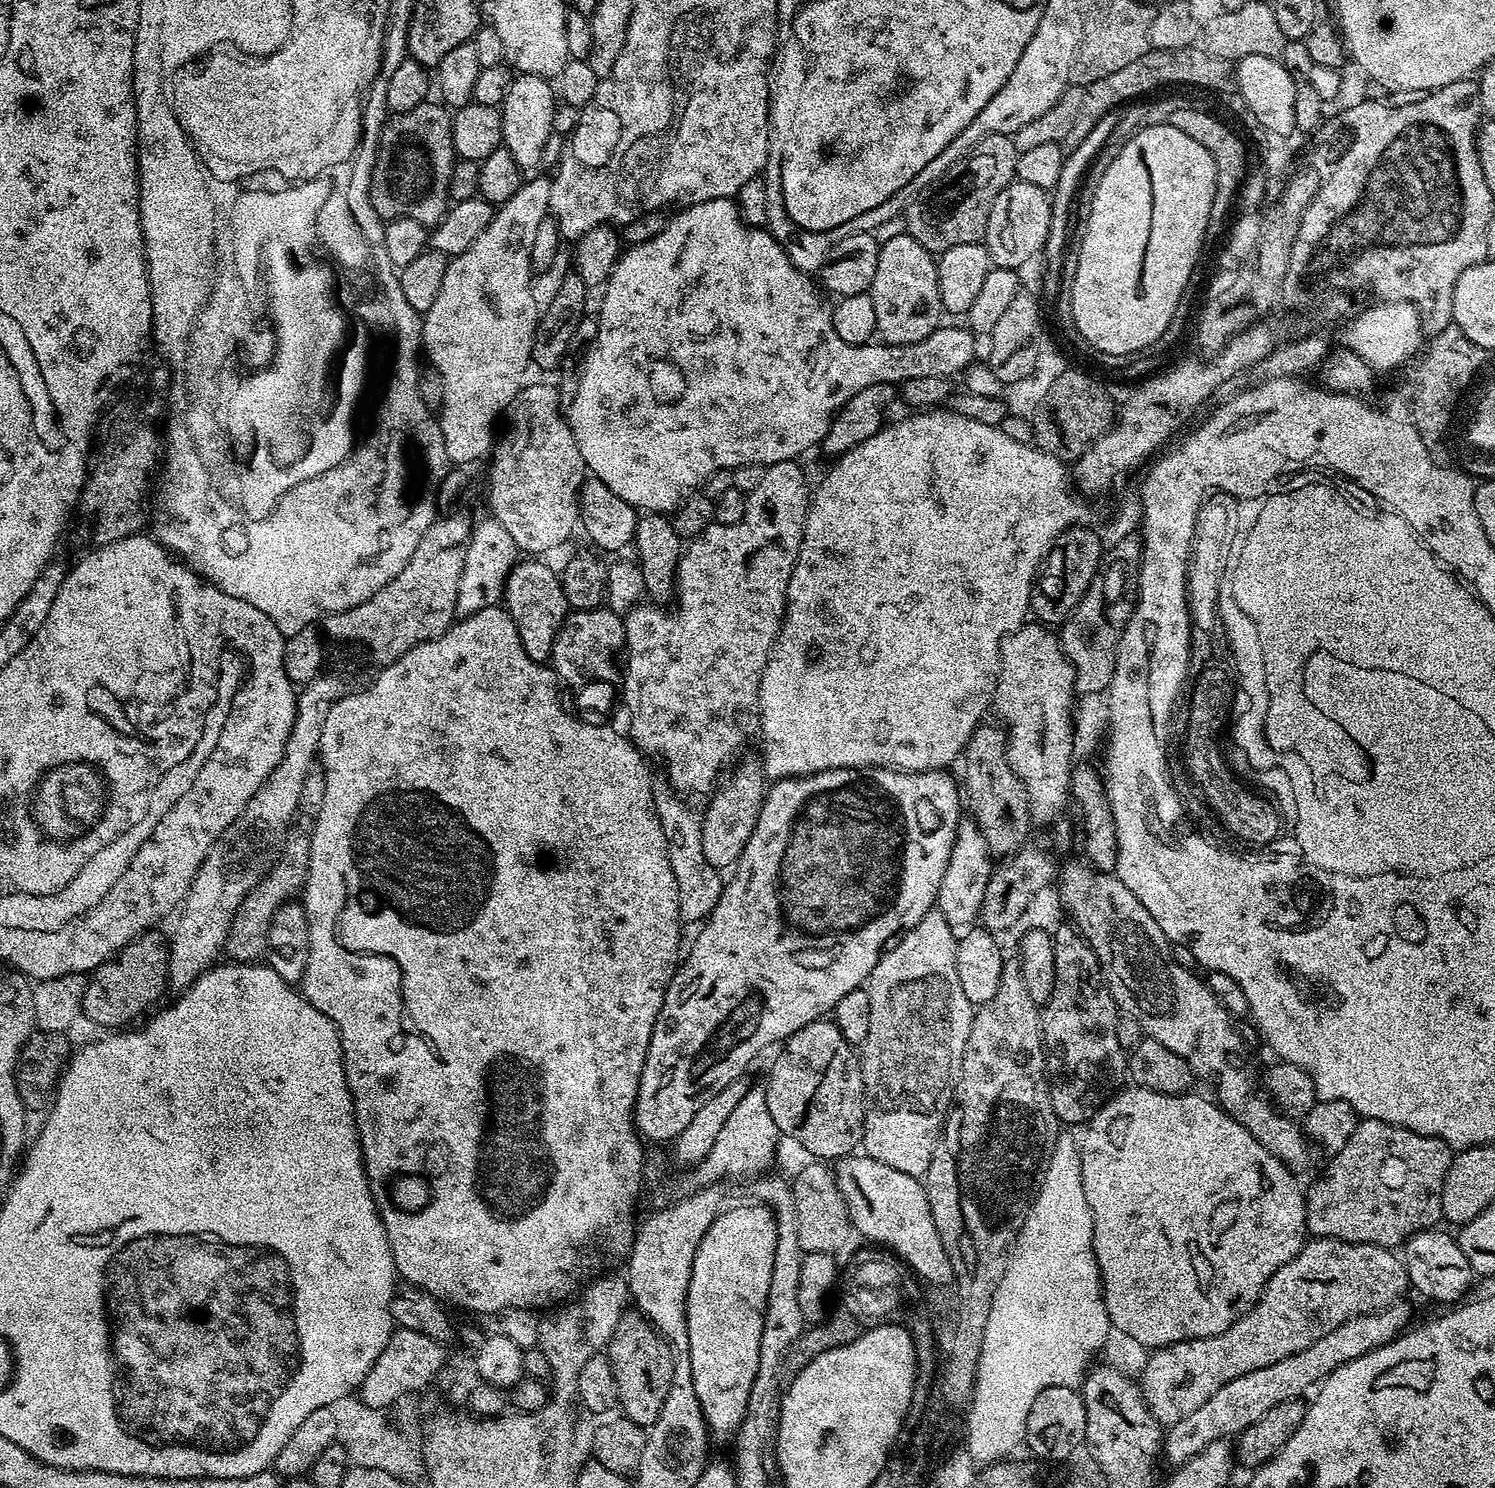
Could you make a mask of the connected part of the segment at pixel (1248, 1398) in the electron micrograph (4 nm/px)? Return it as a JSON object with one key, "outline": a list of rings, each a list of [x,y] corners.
{"outline":[[[1401,1298],[1395,1304],[1377,1308],[1375,1312],[1361,1312],[1342,1322],[1338,1330],[1330,1330],[1326,1338],[1318,1338],[1314,1346],[1306,1346],[1306,1350],[1298,1350],[1298,1354],[1290,1354],[1290,1358],[1282,1358],[1282,1362],[1274,1362],[1274,1366],[1262,1366],[1262,1370],[1250,1370],[1242,1374],[1242,1378],[1226,1382],[1226,1386],[1222,1386],[1222,1390],[1214,1390],[1213,1396],[1202,1402],[1198,1410],[1186,1414],[1186,1418],[1179,1422],[1167,1425],[1162,1445],[1163,1459],[1168,1459],[1172,1466],[1179,1466],[1194,1458],[1198,1450],[1210,1446],[1210,1442],[1239,1437],[1251,1424],[1258,1422],[1258,1418],[1274,1410],[1278,1402],[1301,1399],[1307,1388],[1315,1389],[1328,1379],[1330,1373],[1338,1370],[1338,1366],[1386,1346],[1409,1327],[1412,1308],[1406,1301]]]}

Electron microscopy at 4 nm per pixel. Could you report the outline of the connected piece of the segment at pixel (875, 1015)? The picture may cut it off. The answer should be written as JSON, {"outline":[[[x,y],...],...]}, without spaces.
{"outline":[[[938,910],[927,912],[922,918],[922,922],[918,922],[918,926],[908,929],[881,955],[880,961],[874,966],[874,970],[868,975],[866,981],[866,987],[870,994],[870,1034],[866,1034],[862,1051],[859,1053],[860,1069],[864,1079],[864,1143],[862,1152],[863,1155],[874,1158],[878,1162],[886,1162],[886,1166],[894,1166],[894,1170],[902,1170],[902,1174],[910,1174],[917,1178],[927,1177],[932,1159],[937,1159],[944,1121],[954,1103],[956,1083],[960,1080],[964,1047],[970,1038],[970,1026],[974,1015],[974,1006],[970,1002],[970,998],[966,998],[966,990],[962,990],[962,982],[958,982],[957,943],[957,937],[953,936],[943,914]]]}

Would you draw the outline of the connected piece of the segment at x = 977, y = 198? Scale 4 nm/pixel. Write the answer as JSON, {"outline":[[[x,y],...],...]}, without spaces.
{"outline":[[[995,132],[980,137],[973,148],[967,149],[933,184],[927,184],[908,203],[902,213],[905,233],[933,254],[944,252],[950,246],[981,243],[994,198],[1016,179],[1017,155],[1011,135]]]}

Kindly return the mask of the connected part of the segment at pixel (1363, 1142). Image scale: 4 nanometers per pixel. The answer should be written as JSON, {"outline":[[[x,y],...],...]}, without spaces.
{"outline":[[[1361,1119],[1357,1123],[1354,1134],[1350,1134],[1350,1138],[1346,1138],[1346,1146],[1342,1146],[1342,1150],[1338,1150],[1331,1157],[1332,1161],[1325,1166],[1324,1173],[1312,1185],[1307,1185],[1304,1205],[1306,1206],[1306,1222],[1308,1223],[1309,1233],[1316,1238],[1344,1240],[1348,1244],[1373,1244],[1389,1250],[1399,1249],[1404,1241],[1409,1240],[1414,1234],[1424,1232],[1427,1228],[1435,1228],[1441,1223],[1444,1214],[1442,1210],[1444,1173],[1447,1172],[1449,1164],[1452,1163],[1452,1158],[1453,1153],[1450,1151],[1448,1144],[1439,1140],[1436,1136],[1423,1136],[1410,1131],[1408,1128],[1401,1128],[1399,1124]]]}

